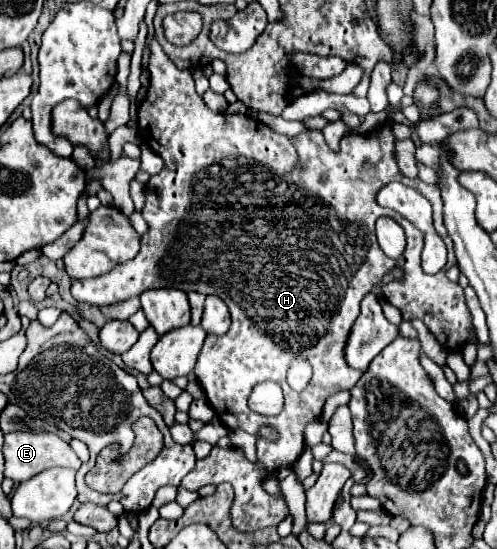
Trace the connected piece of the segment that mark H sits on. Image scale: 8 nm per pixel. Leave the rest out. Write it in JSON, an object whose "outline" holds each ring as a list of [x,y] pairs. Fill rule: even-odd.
{"outline":[[[154,36],[150,38],[148,70],[150,88],[138,108],[138,130],[150,150],[164,160],[164,168],[146,184],[146,202],[142,216],[148,224],[148,232],[142,236],[142,250],[134,260],[120,264],[118,268],[112,268],[102,276],[74,280],[72,296],[78,302],[106,306],[122,302],[130,296],[140,296],[142,292],[152,288],[174,286],[178,290],[196,290],[206,296],[220,296],[222,302],[230,308],[230,330],[226,332],[226,336],[206,336],[206,342],[194,366],[194,374],[206,394],[206,400],[216,410],[224,426],[228,426],[230,430],[240,428],[250,434],[258,434],[258,428],[270,426],[276,428],[278,440],[258,442],[258,462],[248,462],[238,448],[226,450],[214,446],[209,456],[198,460],[194,470],[182,478],[182,486],[188,490],[198,490],[200,486],[210,482],[230,482],[236,494],[230,510],[234,528],[238,532],[256,532],[266,526],[278,526],[290,514],[288,504],[282,496],[272,496],[262,488],[262,476],[272,474],[274,470],[280,470],[284,466],[292,466],[304,450],[304,428],[308,422],[322,416],[326,398],[340,390],[350,390],[362,376],[362,372],[346,364],[344,346],[350,328],[358,318],[362,298],[372,292],[372,288],[390,268],[402,266],[406,270],[406,276],[402,282],[382,284],[380,292],[384,299],[392,302],[402,312],[404,320],[422,320],[424,326],[440,342],[440,346],[448,346],[448,352],[460,352],[470,340],[476,340],[476,330],[472,326],[472,316],[466,306],[462,286],[446,278],[446,270],[456,264],[456,256],[450,244],[450,236],[446,236],[446,228],[442,224],[442,196],[438,192],[438,186],[428,186],[420,178],[410,180],[402,176],[396,164],[396,138],[390,124],[382,124],[382,128],[376,128],[364,136],[344,136],[340,140],[339,152],[334,152],[326,144],[320,130],[308,130],[294,138],[288,138],[244,114],[212,112],[194,90],[191,72],[176,68]],[[388,182],[402,182],[406,186],[412,186],[430,200],[434,208],[434,228],[448,248],[448,264],[438,274],[430,276],[422,272],[420,254],[424,248],[424,234],[400,214],[378,206],[376,192]],[[380,216],[394,218],[406,232],[408,244],[398,260],[388,258],[378,246],[374,224]],[[294,358],[306,358],[314,368],[314,376],[302,392],[294,392],[286,384],[286,370]],[[264,380],[274,380],[284,386],[286,402],[284,410],[278,416],[260,416],[246,404],[252,388]]]}

